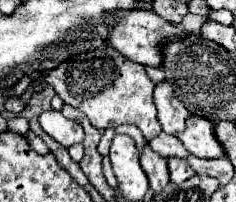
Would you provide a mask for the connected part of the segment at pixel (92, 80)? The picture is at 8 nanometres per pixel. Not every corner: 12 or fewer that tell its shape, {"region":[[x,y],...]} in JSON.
{"region":[[112,46],[42,78],[98,130],[162,132],[156,84]]}

